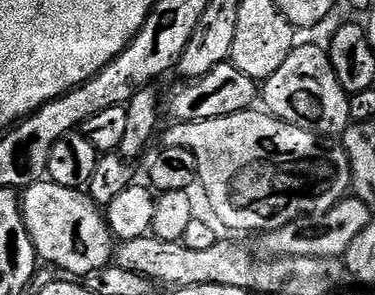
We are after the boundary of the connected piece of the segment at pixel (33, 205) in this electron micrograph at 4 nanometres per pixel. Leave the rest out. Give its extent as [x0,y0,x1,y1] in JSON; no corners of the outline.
[21,179,116,279]

